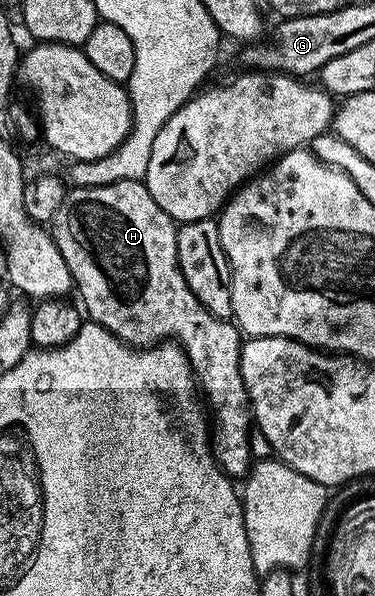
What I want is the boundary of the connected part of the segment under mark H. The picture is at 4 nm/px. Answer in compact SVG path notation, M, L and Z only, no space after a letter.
M120 181L86 189L70 188L65 194L65 202L51 222L53 241L59 251L63 251L63 259L67 259L76 296L81 296L80 304L88 320L111 331L127 345L152 347L172 339L185 350L193 376L211 410L213 460L224 476L245 479L255 464L251 451L251 430L255 422L253 406L249 404L247 387L241 374L243 334L232 320L211 315L211 311L207 311L207 307L203 307L195 295L191 295L191 287L187 287L187 279L183 279L177 258L178 228L178 222L169 217L167 211L155 203L155 199L151 199L151 191L147 191L144 181Z

